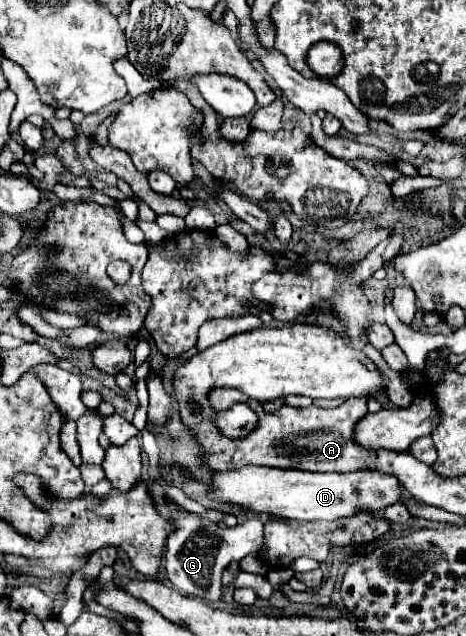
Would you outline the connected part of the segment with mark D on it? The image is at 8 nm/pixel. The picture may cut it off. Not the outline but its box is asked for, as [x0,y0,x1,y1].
[211,465,401,521]

